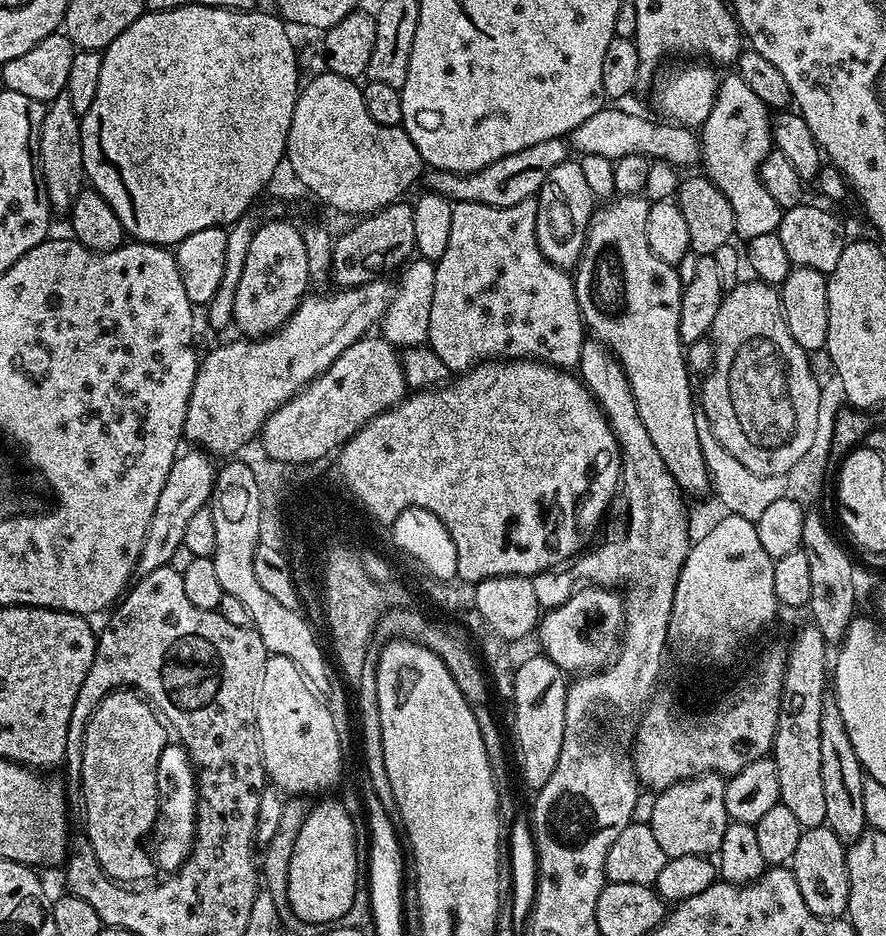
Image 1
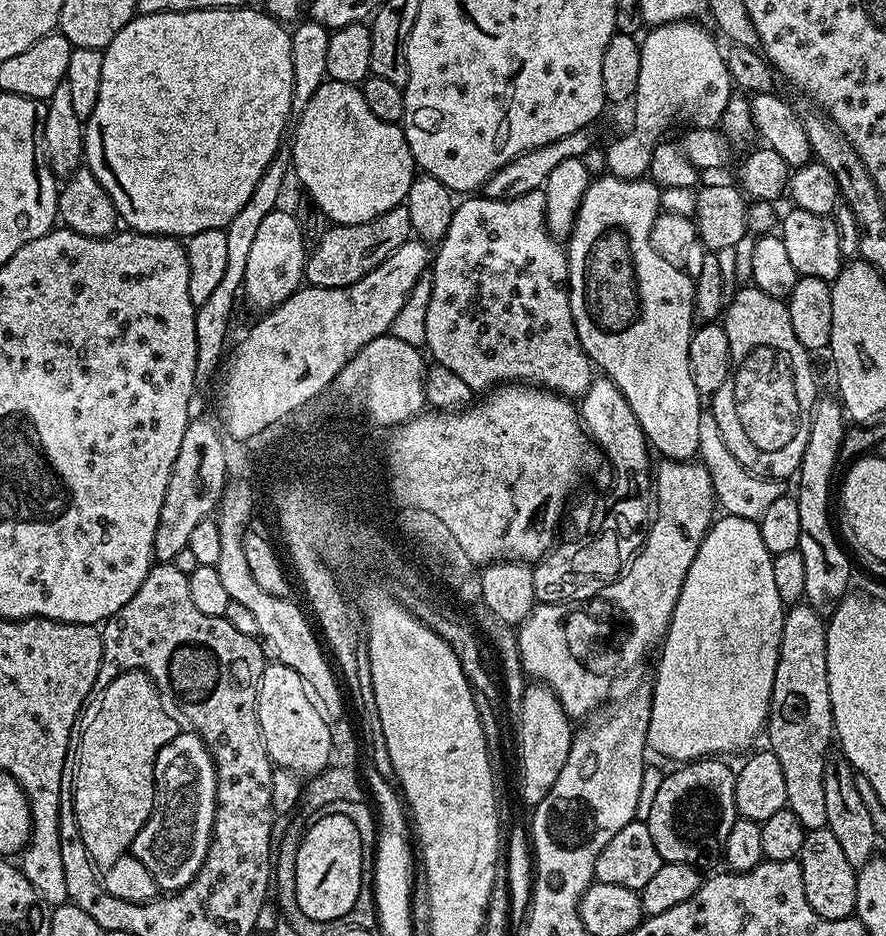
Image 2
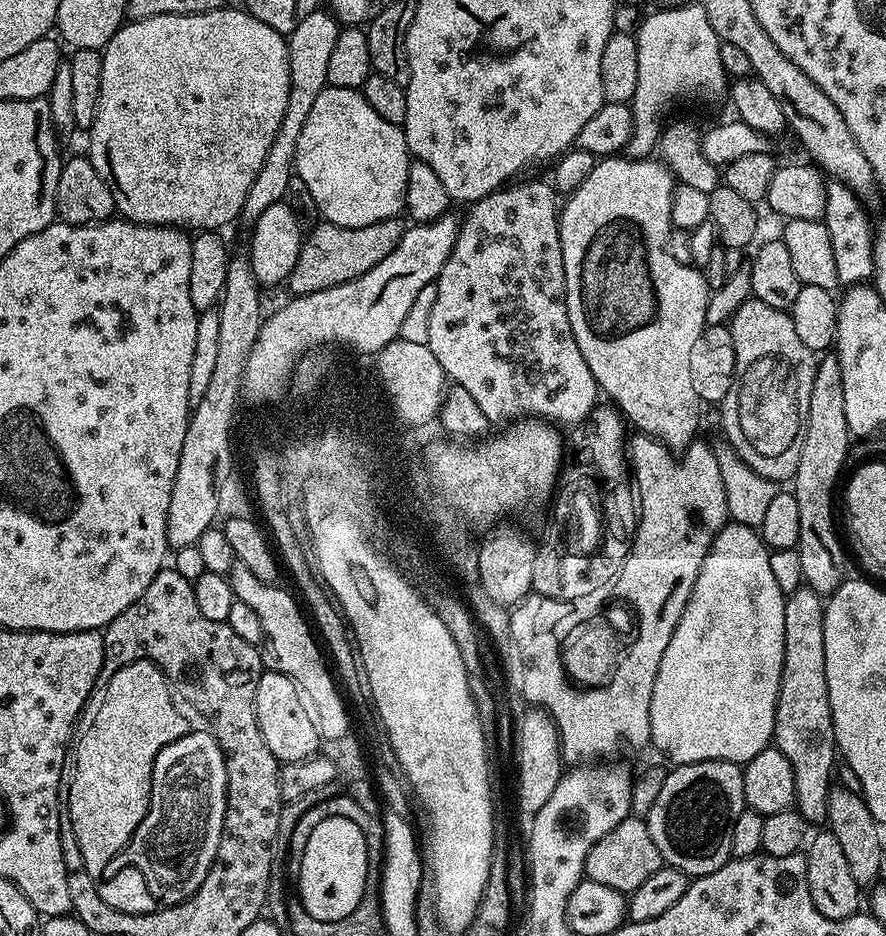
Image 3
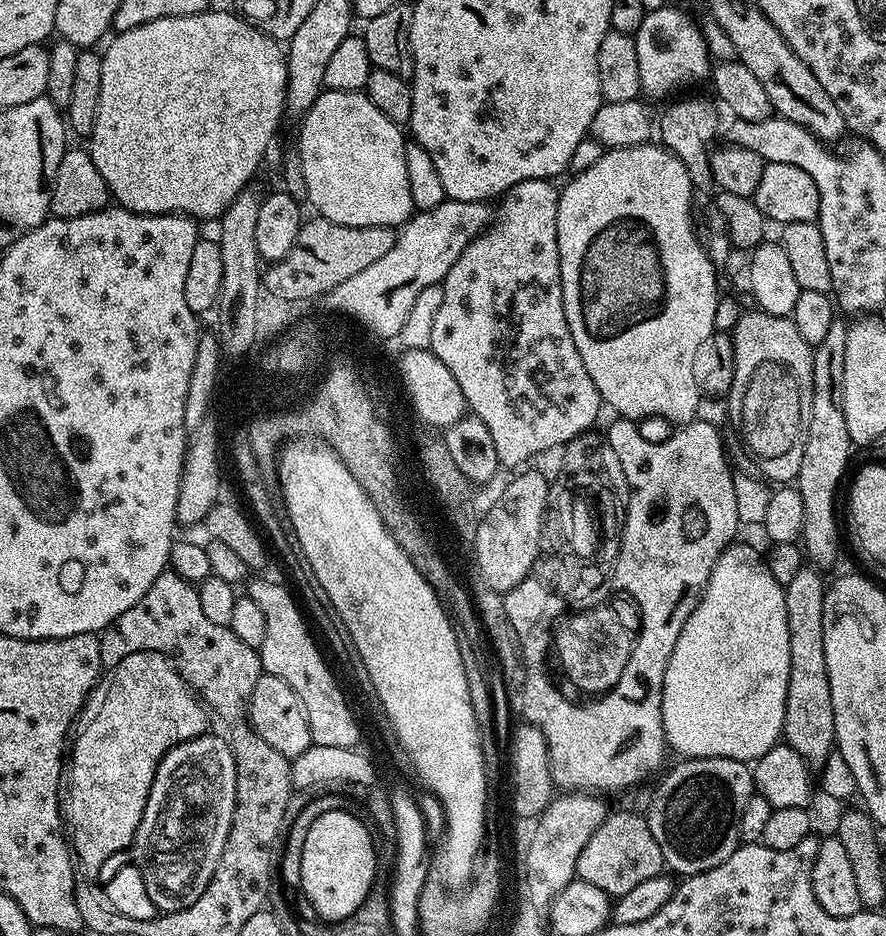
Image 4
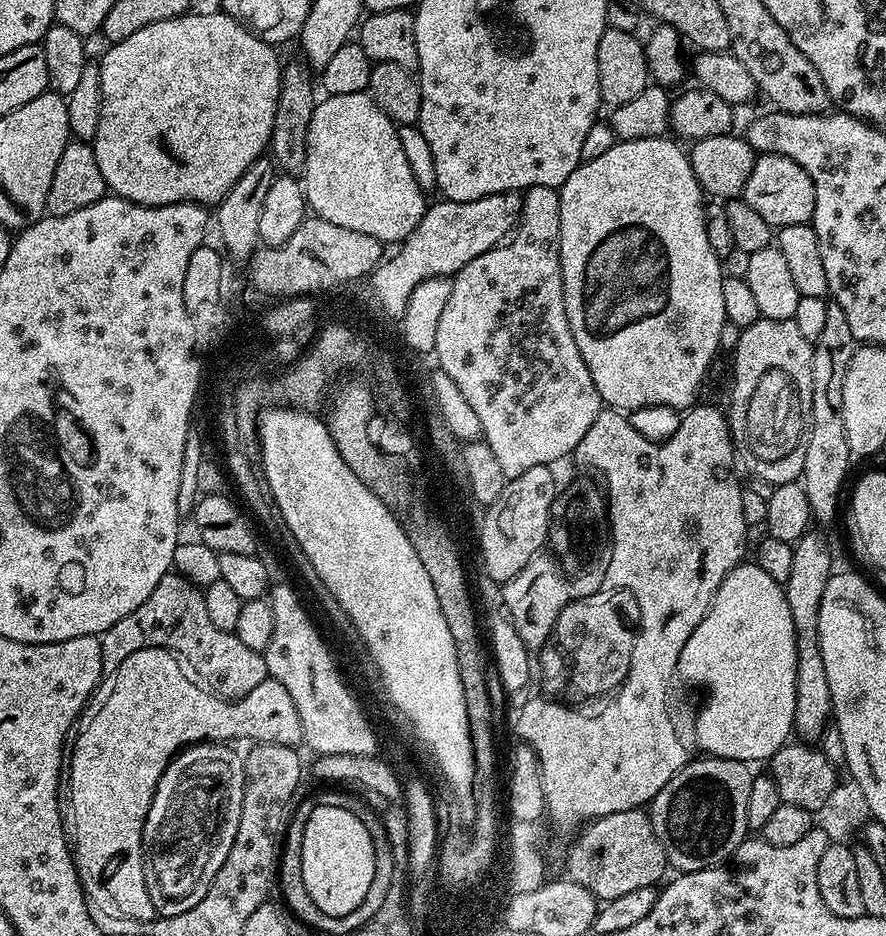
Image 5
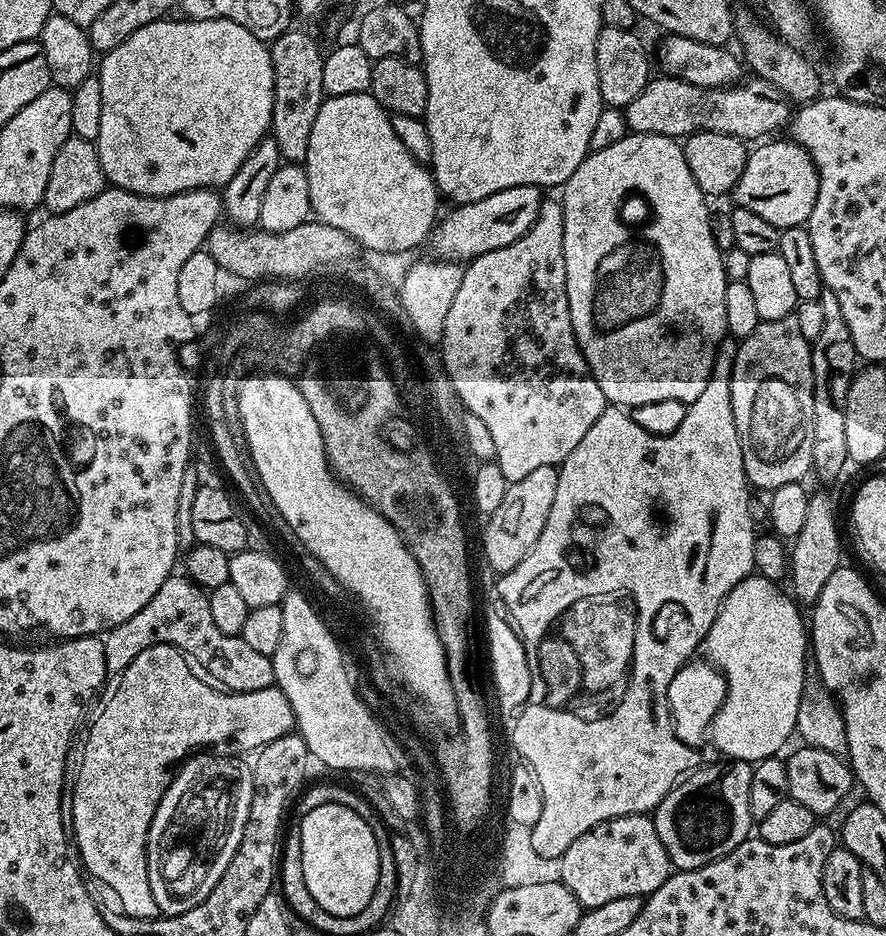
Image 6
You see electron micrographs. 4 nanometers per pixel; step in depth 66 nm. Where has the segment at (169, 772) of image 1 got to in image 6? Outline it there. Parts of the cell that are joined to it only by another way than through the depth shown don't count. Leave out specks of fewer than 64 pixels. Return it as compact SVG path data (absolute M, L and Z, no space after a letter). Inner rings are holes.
M198 752L187 757L173 773L173 778L158 802L154 822L148 831L148 873L150 894L158 902L158 910L166 916L177 916L202 902L210 890L222 878L238 842L242 842L242 830L246 830L246 818L253 801L253 774L251 765L234 756Z

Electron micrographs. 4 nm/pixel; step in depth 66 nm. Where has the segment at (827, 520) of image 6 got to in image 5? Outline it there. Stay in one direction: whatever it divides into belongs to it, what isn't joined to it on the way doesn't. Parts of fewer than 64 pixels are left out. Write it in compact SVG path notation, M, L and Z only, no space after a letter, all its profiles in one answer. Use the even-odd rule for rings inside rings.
M813 530L806 531L794 544L790 578L782 585L790 606L790 618L794 618L796 635L796 697L792 727L795 735L804 742L819 741L829 727L832 715L830 682L826 682L826 665L822 662L822 646L818 638L818 610L822 606L826 582L832 575L832 552L827 542Z

